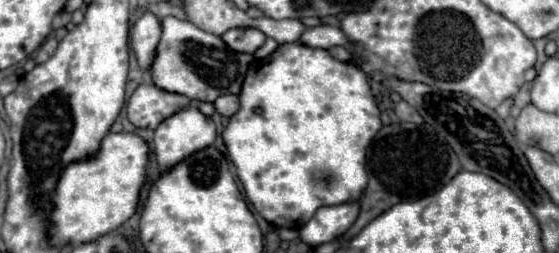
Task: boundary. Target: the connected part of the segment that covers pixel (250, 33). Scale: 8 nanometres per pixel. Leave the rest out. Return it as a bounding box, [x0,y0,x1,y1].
[222,28,266,54]

